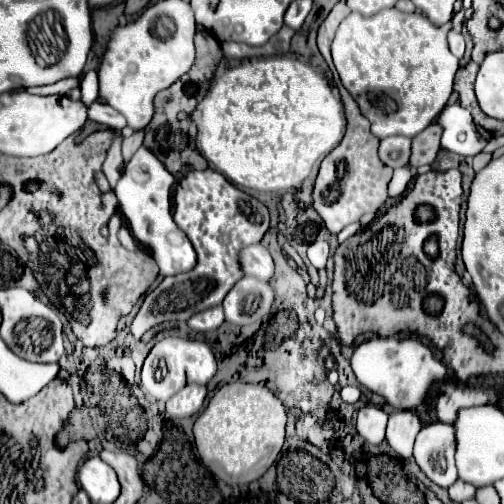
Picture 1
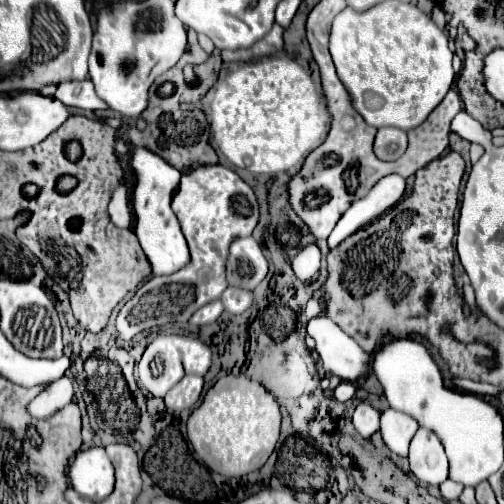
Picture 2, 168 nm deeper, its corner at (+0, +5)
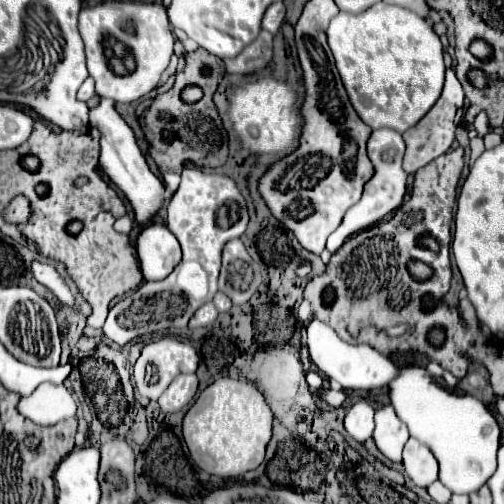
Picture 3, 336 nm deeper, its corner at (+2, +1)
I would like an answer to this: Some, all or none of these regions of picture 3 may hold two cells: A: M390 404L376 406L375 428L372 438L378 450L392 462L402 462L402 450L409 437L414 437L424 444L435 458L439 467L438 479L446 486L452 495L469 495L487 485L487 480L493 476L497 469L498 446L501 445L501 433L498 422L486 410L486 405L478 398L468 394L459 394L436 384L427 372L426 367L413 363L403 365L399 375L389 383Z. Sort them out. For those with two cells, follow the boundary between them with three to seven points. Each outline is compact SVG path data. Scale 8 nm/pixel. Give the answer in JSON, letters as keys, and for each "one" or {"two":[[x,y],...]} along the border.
{"A":{"two":[[391,403],[397,417],[407,427],[409,436]]}}

